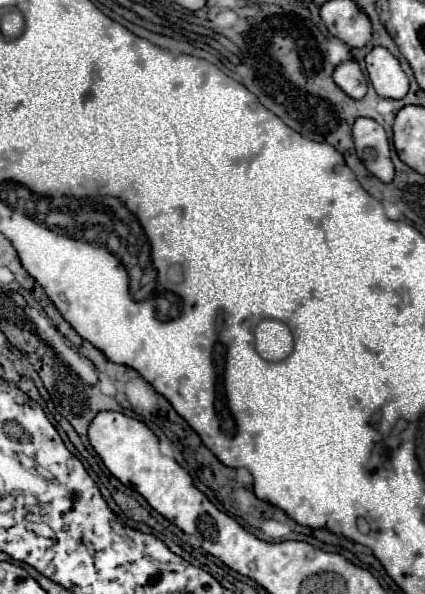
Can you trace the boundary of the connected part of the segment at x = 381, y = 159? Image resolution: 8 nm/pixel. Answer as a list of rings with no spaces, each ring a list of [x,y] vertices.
[[[360,117],[354,123],[354,145],[364,167],[382,183],[392,183],[394,165],[390,159],[390,145],[382,125],[374,119]]]

